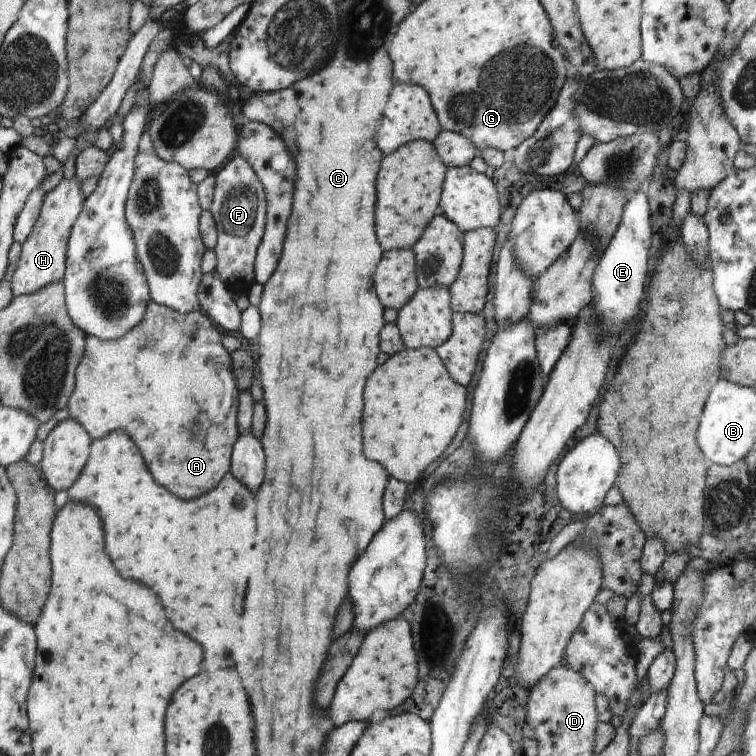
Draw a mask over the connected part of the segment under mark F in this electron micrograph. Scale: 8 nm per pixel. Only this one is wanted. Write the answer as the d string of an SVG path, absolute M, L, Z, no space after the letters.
M240 154L230 158L222 170L214 173L216 184L212 194L210 211L217 221L217 265L216 272L228 288L240 288L240 292L248 292L254 282L254 258L257 249L264 240L267 200L265 190L257 172Z

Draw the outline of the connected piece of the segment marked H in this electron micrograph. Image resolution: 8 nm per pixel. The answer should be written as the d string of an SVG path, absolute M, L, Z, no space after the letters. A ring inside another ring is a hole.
M78 176L64 177L60 184L47 194L40 220L28 242L23 245L20 266L13 274L12 283L16 297L37 293L54 282L65 280L69 266L69 243L86 202L82 180Z

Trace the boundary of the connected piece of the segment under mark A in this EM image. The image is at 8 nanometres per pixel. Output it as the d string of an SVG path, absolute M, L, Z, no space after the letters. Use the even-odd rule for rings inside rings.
M152 301L149 306L149 313L146 318L132 330L128 336L120 340L102 340L98 336L89 336L87 339L87 353L77 371L77 389L69 403L70 416L78 419L93 435L94 440L100 440L108 436L114 430L126 430L138 446L142 446L142 452L146 454L146 460L150 462L150 470L154 470L154 476L162 486L170 488L174 494L180 498L192 500L214 490L214 486L222 480L222 476L232 470L230 466L230 452L238 441L238 426L236 426L236 416L238 416L238 388L236 388L237 378L234 378L235 371L230 366L230 354L222 346L222 334L220 330L208 320L208 316L192 311L184 316L176 309ZM168 326L182 326L184 332L178 332L174 342L174 350L182 348L182 342L186 340L186 392L176 392L176 396L168 398L172 400L170 412L154 412L152 408L152 394L148 394L148 370L142 366L146 362L146 352L154 350L158 344L168 346L168 356L170 356L170 340L168 338ZM138 398L144 398L146 410L138 408Z

